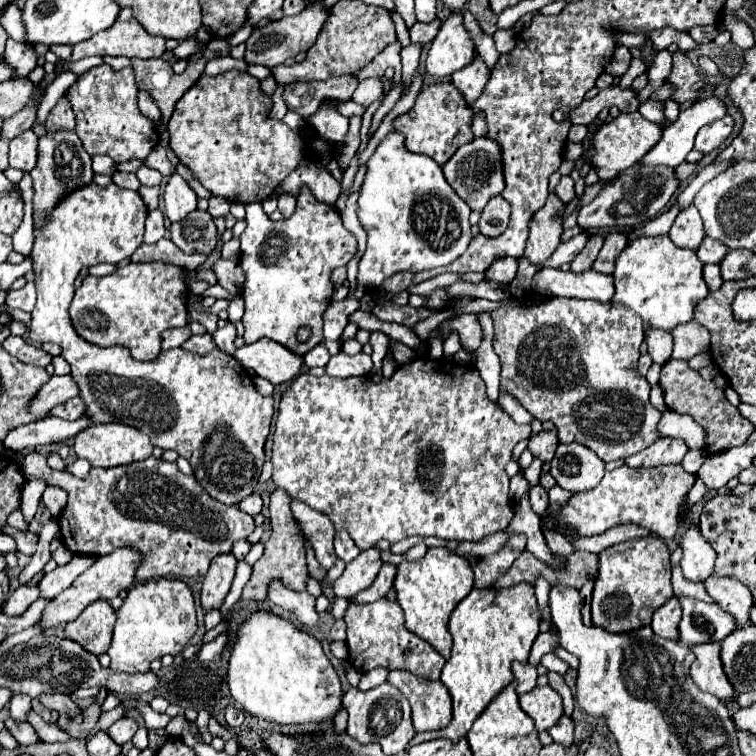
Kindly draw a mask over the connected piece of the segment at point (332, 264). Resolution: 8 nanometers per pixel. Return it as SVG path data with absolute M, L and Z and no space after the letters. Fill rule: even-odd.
M308 190L300 192L296 212L288 220L272 222L260 204L246 204L246 222L248 226L240 236L240 262L246 272L246 282L242 288L242 296L246 300L242 338L246 344L268 338L282 344L290 352L304 356L324 340L322 312L328 308L334 292L330 274L334 268L346 266L354 258L358 250L356 236L344 228L334 206L316 202ZM300 326L312 328L308 342L296 340L296 330Z

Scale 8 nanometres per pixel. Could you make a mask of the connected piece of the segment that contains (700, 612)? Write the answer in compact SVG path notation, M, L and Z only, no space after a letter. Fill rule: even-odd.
M678 596L682 606L680 640L686 646L700 642L720 642L736 630L736 618L720 610L716 604L706 604L688 596Z

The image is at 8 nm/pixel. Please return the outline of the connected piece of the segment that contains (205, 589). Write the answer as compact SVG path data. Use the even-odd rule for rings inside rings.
M228 552L228 554L220 554L212 560L212 566L204 578L202 590L200 590L200 606L204 608L204 612L210 610L220 610L232 578L234 578L234 568L236 568L236 558Z

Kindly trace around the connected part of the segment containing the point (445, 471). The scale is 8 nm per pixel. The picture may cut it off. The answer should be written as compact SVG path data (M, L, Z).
M418 356L416 360L402 364L396 368L394 376L390 380L382 380L380 384L374 384L370 376L364 378L332 378L332 376L310 376L302 374L298 376L288 390L282 394L278 416L276 416L276 432L274 432L274 446L272 446L272 464L274 464L274 484L282 490L286 490L292 498L308 504L310 508L328 514L328 518L334 522L336 530L346 530L356 546L360 550L374 548L378 540L386 538L388 542L398 542L408 536L436 536L442 540L470 540L480 542L482 538L504 532L514 516L512 500L508 494L510 478L504 472L506 462L512 458L512 448L524 440L530 438L530 426L528 424L516 424L502 408L492 404L486 396L486 386L478 374L478 370L472 364L454 364L450 360L430 360L426 356Z

